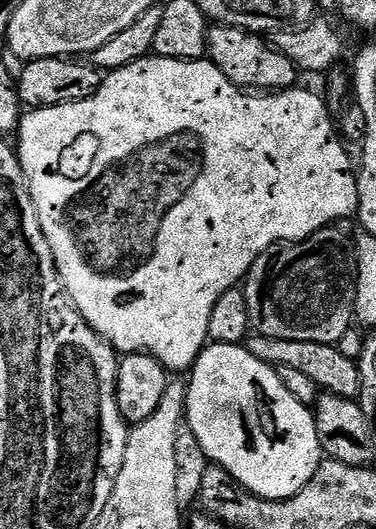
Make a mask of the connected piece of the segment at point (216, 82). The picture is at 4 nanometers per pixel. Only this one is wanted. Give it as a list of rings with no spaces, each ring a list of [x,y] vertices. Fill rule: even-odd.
[[[149,57],[134,61],[117,71],[107,72],[103,76],[100,88],[82,101],[58,105],[57,107],[38,107],[29,110],[21,118],[18,124],[18,136],[20,135],[20,147],[18,143],[20,168],[23,169],[24,176],[28,182],[30,197],[38,209],[38,221],[42,225],[42,233],[46,233],[46,241],[50,245],[50,253],[54,253],[54,261],[56,262],[60,279],[64,283],[64,290],[68,292],[68,297],[71,299],[72,305],[76,308],[78,314],[112,346],[113,351],[123,353],[124,355],[132,355],[136,351],[145,351],[147,355],[152,355],[158,361],[162,361],[162,365],[167,367],[169,372],[187,372],[196,364],[196,358],[199,357],[200,352],[204,350],[206,344],[209,342],[210,309],[214,309],[214,305],[217,303],[218,297],[222,297],[222,293],[226,293],[231,287],[237,286],[247,276],[249,269],[256,264],[256,258],[258,256],[271,252],[281,241],[287,239],[292,241],[305,239],[314,233],[318,233],[324,227],[339,224],[339,219],[344,219],[347,215],[355,216],[357,214],[360,206],[360,184],[358,182],[357,172],[354,170],[353,156],[352,159],[348,156],[348,151],[344,148],[344,145],[346,146],[345,140],[338,134],[334,115],[332,119],[327,105],[314,92],[303,91],[302,87],[297,85],[295,87],[289,87],[286,91],[277,91],[275,93],[249,93],[247,90],[235,87],[226,77],[226,73],[222,73],[222,69],[218,69],[207,58],[182,61],[181,59]]]

